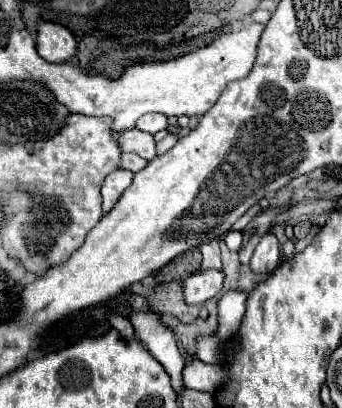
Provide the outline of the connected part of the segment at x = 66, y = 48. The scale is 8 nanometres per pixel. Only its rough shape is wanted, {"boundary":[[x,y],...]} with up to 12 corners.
{"boundary":[[41,22],[37,50],[47,62],[77,56],[65,26]]}

